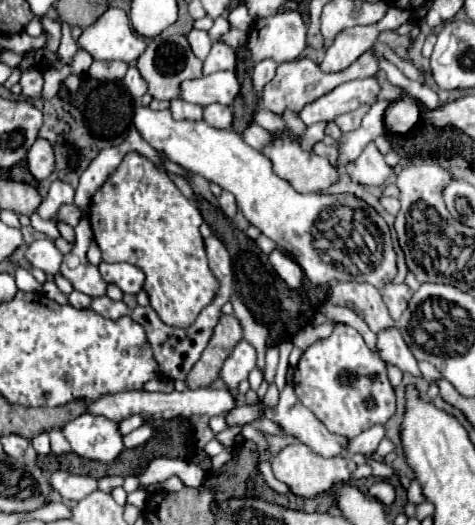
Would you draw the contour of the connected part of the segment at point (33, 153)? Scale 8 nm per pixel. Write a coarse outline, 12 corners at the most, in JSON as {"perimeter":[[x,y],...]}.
{"perimeter":[[35,140],[27,166],[37,180],[53,172],[53,148]]}

